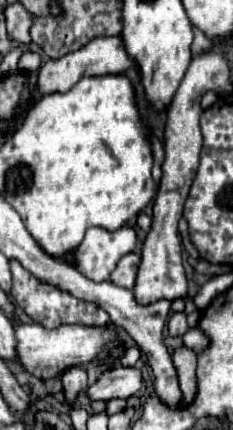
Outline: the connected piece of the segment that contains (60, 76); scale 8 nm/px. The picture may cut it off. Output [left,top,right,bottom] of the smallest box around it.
[35,37,135,93]

